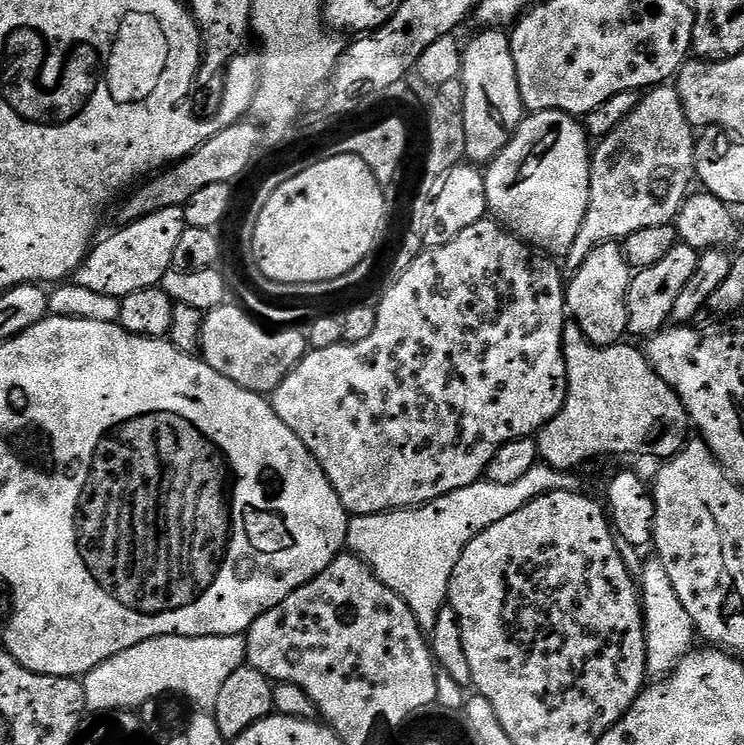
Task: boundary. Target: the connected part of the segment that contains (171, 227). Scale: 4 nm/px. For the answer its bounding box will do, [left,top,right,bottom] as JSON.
[74,207,185,298]

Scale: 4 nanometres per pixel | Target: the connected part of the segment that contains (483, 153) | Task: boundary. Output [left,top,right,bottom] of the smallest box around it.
[459,28,526,166]

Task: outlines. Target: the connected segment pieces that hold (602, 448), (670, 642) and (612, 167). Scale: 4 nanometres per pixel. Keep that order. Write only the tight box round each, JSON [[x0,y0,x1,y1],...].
[[535,322,690,472],[638,558,696,678],[562,86,696,278]]

